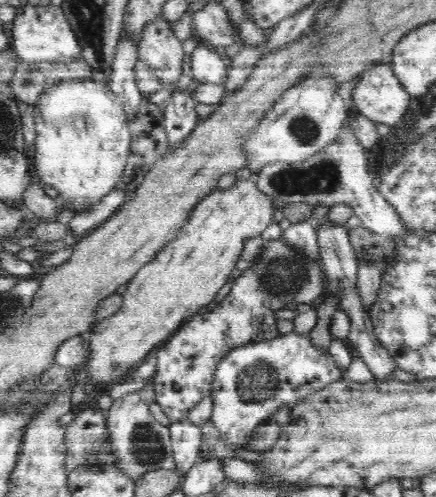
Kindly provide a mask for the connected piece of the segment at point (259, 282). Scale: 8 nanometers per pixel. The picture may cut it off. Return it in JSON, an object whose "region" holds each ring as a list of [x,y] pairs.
{"region":[[[284,237],[266,242],[262,247],[260,256],[256,262],[244,269],[239,275],[235,275],[234,281],[227,288],[219,304],[206,313],[196,313],[187,319],[183,326],[157,351],[157,369],[153,374],[155,390],[155,402],[157,402],[172,423],[182,422],[188,419],[188,412],[206,396],[211,395],[214,384],[216,368],[218,364],[234,350],[248,343],[262,343],[278,336],[277,319],[273,318],[274,309],[288,309],[288,306],[305,305],[317,298],[323,298],[326,294],[326,271],[321,261],[308,259],[304,253],[296,250],[296,247],[286,243]]]}

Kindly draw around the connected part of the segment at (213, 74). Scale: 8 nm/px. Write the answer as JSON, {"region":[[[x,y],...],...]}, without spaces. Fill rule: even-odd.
{"region":[[[198,44],[187,61],[190,63],[191,72],[198,83],[225,84],[229,68],[218,52]]]}

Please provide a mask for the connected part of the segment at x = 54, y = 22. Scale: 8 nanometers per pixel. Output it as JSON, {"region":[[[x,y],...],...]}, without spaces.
{"region":[[[26,5],[17,10],[14,21],[9,26],[13,33],[13,46],[19,61],[24,62],[70,62],[83,59],[78,40],[61,8],[54,6]]]}

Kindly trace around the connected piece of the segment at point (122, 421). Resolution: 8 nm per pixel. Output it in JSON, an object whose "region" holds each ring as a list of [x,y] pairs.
{"region":[[[130,392],[115,400],[106,414],[108,444],[112,448],[115,464],[130,480],[137,481],[143,474],[160,469],[177,470],[173,459],[171,434],[167,426],[156,421],[148,410],[148,405],[140,398],[139,392]]]}

